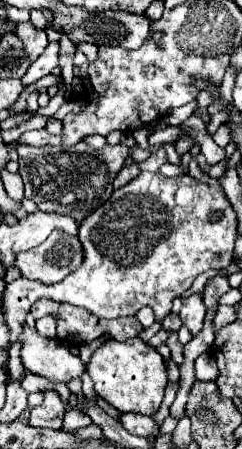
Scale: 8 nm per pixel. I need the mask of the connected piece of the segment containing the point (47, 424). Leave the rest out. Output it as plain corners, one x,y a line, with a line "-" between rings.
45,390
43,392
43,402
35,406
29,414
29,424
35,428
51,428
59,430
63,424
63,414
65,414
65,404
59,398
57,392

